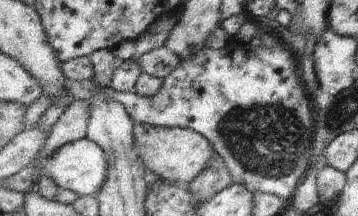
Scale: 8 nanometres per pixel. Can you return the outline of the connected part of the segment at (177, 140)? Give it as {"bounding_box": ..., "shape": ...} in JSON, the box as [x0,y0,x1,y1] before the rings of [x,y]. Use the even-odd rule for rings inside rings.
{"bounding_box":[132,120,219,185],"shape":[[[132,120],[132,124],[134,124],[135,151],[139,160],[150,172],[158,174],[166,183],[181,185],[191,183],[196,176],[208,170],[208,166],[219,156],[208,139],[194,129],[152,126],[152,124],[140,124],[136,120]]]}

